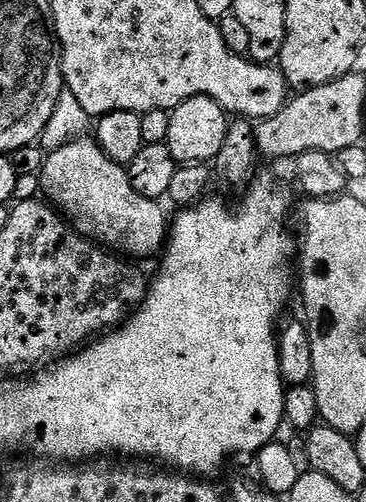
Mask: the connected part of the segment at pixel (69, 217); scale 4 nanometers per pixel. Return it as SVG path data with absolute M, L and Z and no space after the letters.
M96 139L73 140L45 157L45 169L39 172L44 199L85 239L133 262L156 257L166 247L167 216L165 220L162 205L135 194L128 171L107 158Z

